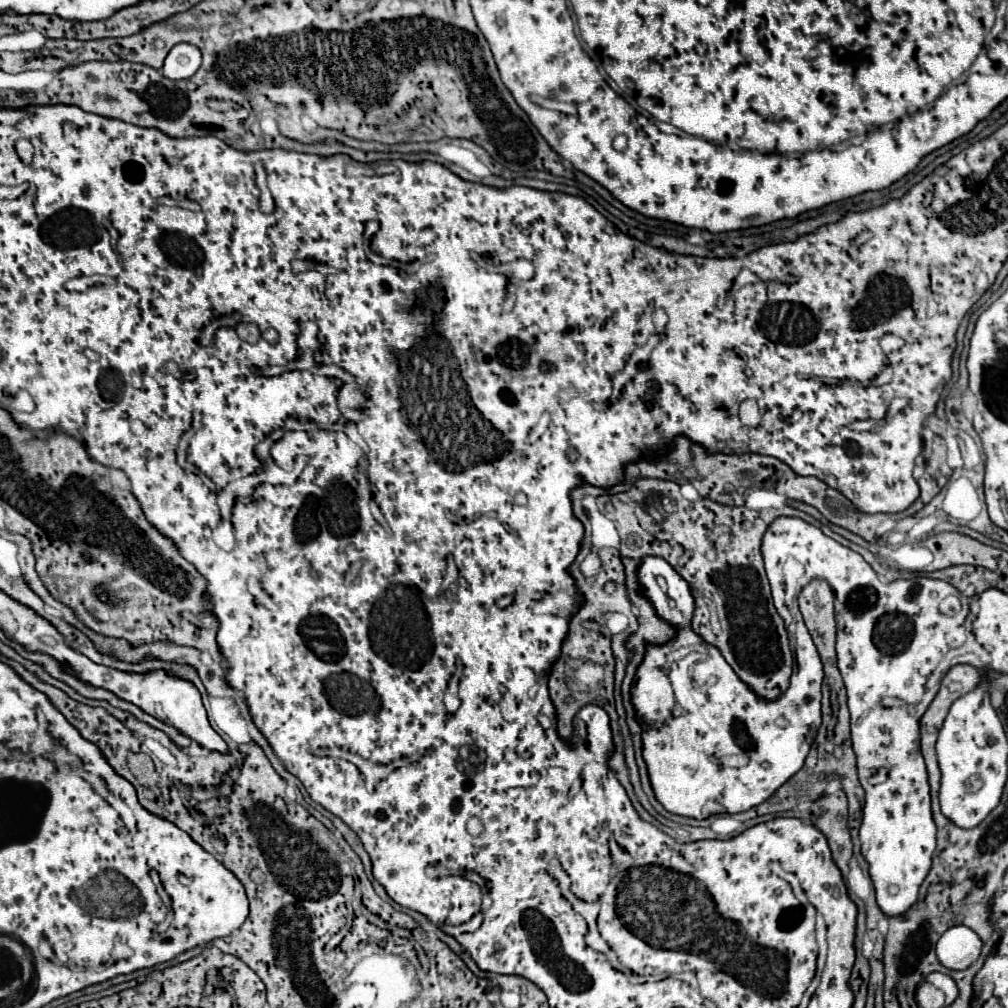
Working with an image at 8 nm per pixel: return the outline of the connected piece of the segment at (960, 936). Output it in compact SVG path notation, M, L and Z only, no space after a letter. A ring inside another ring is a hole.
M965 925L947 929L937 943L937 957L947 969L967 969L981 953L983 941Z

